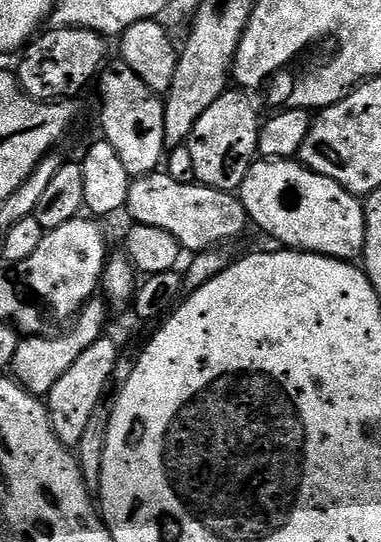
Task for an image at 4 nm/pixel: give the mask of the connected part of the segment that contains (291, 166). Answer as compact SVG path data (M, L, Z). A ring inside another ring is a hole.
M260 158L249 169L245 181L237 192L248 220L255 223L267 235L276 239L276 244L292 251L310 251L312 255L324 255L330 259L355 261L363 254L365 245L364 204L350 195L337 181L321 173L311 171L295 159Z

